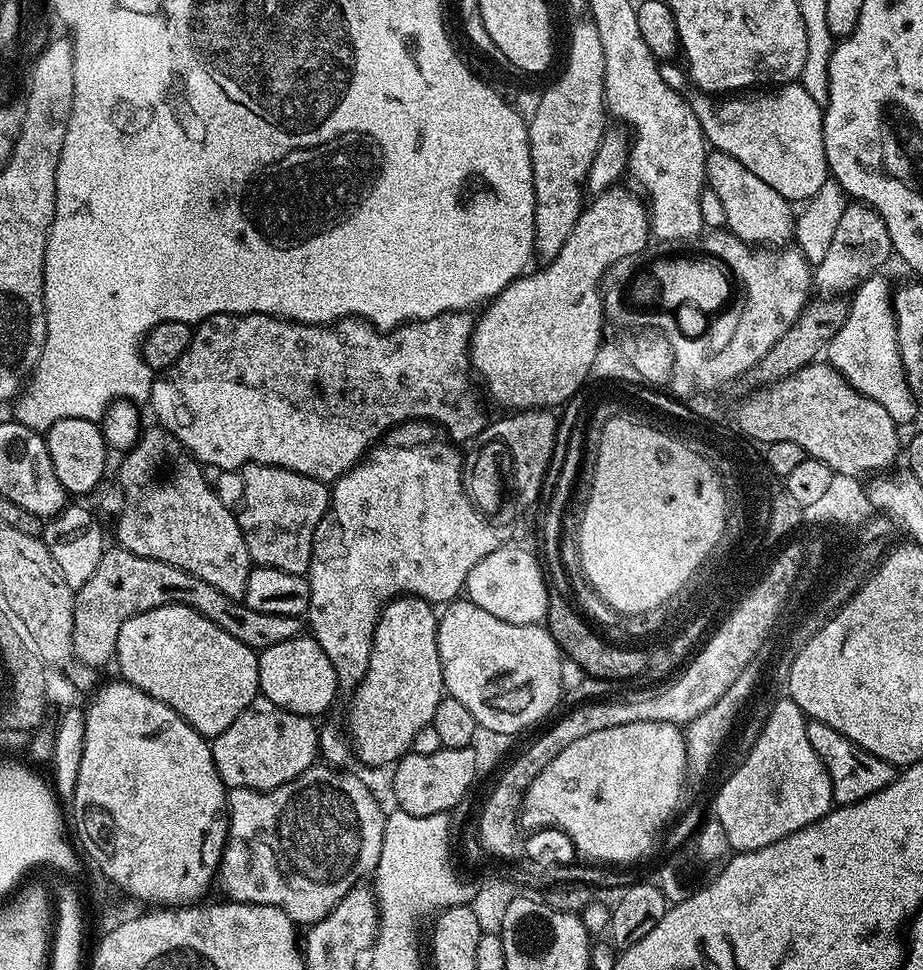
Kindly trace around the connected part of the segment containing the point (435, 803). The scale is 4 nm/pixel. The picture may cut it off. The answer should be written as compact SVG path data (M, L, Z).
M440 748L434 754L418 754L409 751L396 761L392 772L392 796L396 799L395 807L406 814L429 816L430 814L448 814L451 808L456 808L464 800L464 795L472 788L472 783L478 780L474 764L475 750L467 748Z

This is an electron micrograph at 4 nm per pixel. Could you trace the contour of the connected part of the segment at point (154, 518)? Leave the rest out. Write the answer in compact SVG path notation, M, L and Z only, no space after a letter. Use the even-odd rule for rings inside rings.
M159 426L145 427L140 434L140 441L128 452L123 453L120 464L120 481L119 487L122 489L123 507L115 517L116 521L116 540L115 543L121 548L125 548L130 554L138 554L142 558L154 558L158 562L166 562L170 566L178 566L182 570L186 570L190 574L194 574L198 578L202 578L202 582L210 582L210 586L214 586L218 590L222 590L222 594L226 594L235 600L243 600L244 591L246 590L246 578L250 578L253 570L253 562L250 558L250 550L246 550L246 538L240 529L240 522L235 511L224 505L224 500L208 485L208 480L204 477L205 469L199 460L195 459L182 446L182 442L178 442L178 438L169 436L166 429Z

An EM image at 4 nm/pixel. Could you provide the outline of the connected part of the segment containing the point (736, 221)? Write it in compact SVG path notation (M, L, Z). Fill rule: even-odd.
M709 151L704 158L704 179L707 187L718 194L726 209L727 231L734 233L745 244L753 246L784 246L794 236L794 208L774 186L766 186L754 170L746 170L738 158L725 152Z

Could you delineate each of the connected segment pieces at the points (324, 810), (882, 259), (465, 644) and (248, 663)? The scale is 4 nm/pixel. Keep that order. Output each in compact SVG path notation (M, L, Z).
M313 766L305 770L302 774L298 774L290 782L286 782L282 786L278 786L274 790L269 792L255 792L249 788L233 788L228 792L228 843L224 846L224 859L220 861L220 871L218 873L218 884L221 884L224 887L224 892L229 901L238 903L238 904L265 904L266 906L274 906L275 908L281 908L287 916L294 921L297 925L307 926L310 924L315 924L316 921L322 919L322 917L332 909L332 907L340 901L344 895L350 891L351 888L357 887L361 883L360 880L363 876L371 877L376 871L376 863L378 858L382 854L382 834L384 833L384 818L386 815L385 809L380 809L380 804L376 801L376 796L359 780L356 776L351 776L350 773L344 772L348 770L337 770L332 766Z
M845 203L842 218L838 218L838 226L834 226L834 238L830 238L821 264L814 268L815 291L824 298L843 297L877 275L883 269L880 267L893 256L890 234L883 218L869 204Z
M457 598L439 613L436 633L438 658L442 662L447 695L458 698L458 702L462 702L462 706L466 706L466 710L474 714L477 725L485 733L511 738L515 732L538 723L543 716L557 710L560 702L556 693L561 684L560 673L564 660L547 627L540 624L502 622L494 618L494 614L486 614L482 606L474 606L474 602L467 598Z
M181 604L158 606L122 622L114 660L120 663L119 675L127 683L170 706L205 738L226 731L260 692L257 649L230 638L210 618Z

